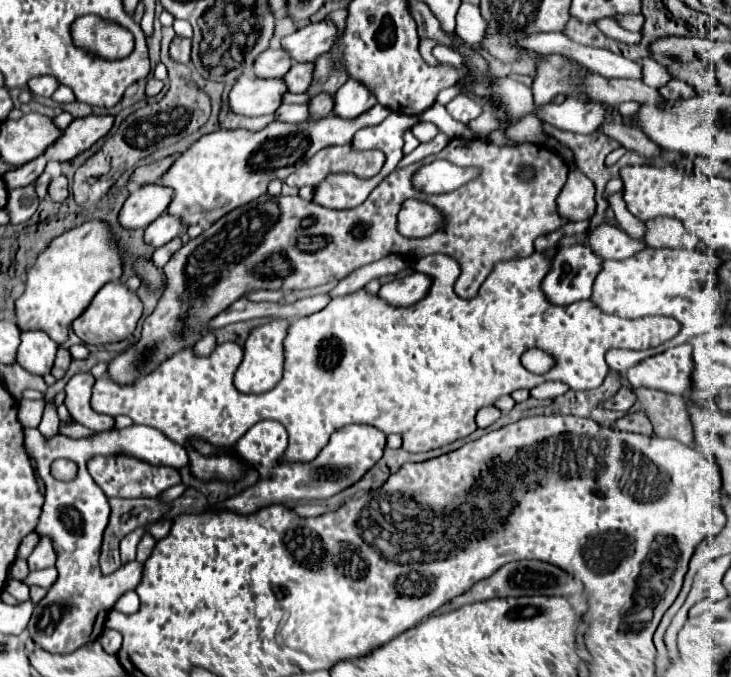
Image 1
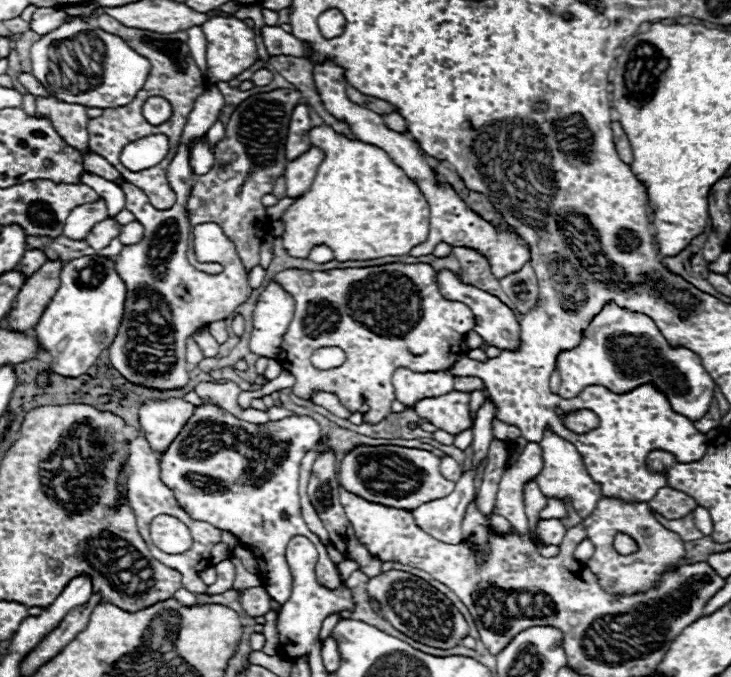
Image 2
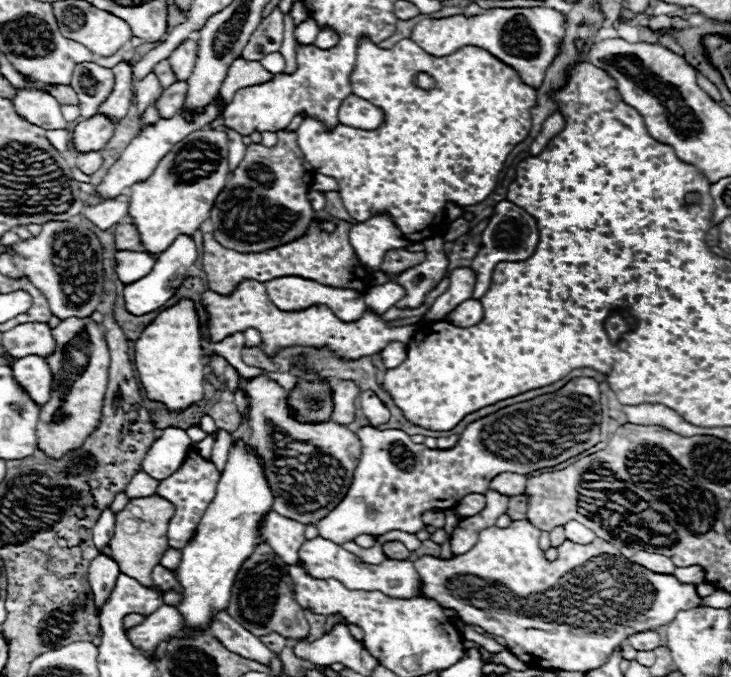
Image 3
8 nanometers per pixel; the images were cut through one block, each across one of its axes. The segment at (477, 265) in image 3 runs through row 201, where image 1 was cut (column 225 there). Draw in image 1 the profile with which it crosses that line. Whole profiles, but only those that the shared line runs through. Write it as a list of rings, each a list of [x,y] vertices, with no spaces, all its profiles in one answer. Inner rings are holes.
[[[272,420],[258,422],[246,432],[246,436],[242,436],[242,440],[238,440],[236,452],[244,460],[248,460],[260,472],[262,478],[254,488],[248,488],[242,494],[226,500],[224,504],[214,506],[214,510],[226,508],[226,510],[234,510],[238,514],[250,514],[250,512],[256,512],[258,508],[268,506],[268,504],[330,498],[336,492],[358,482],[364,476],[364,472],[380,460],[384,444],[386,444],[386,434],[380,432],[378,428],[368,426],[368,424],[350,424],[350,426],[336,430],[332,434],[330,442],[326,444],[326,448],[320,452],[320,456],[314,458],[312,462],[306,462],[306,464],[284,462],[284,464],[280,464],[278,458],[286,450],[284,426],[278,422],[272,422]]]

